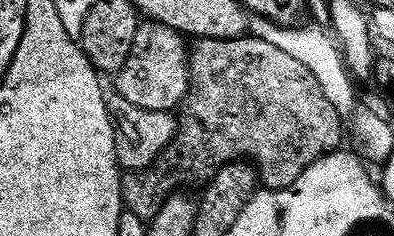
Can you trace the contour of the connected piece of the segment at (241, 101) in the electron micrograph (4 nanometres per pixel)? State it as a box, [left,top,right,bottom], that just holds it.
[122,36,344,219]

